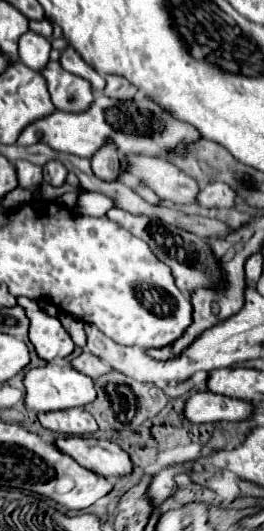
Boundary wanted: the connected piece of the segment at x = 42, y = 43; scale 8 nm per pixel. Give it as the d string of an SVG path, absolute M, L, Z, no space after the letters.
M25 32L19 38L19 58L31 70L41 70L49 62L51 40L45 36L35 36L35 32Z

